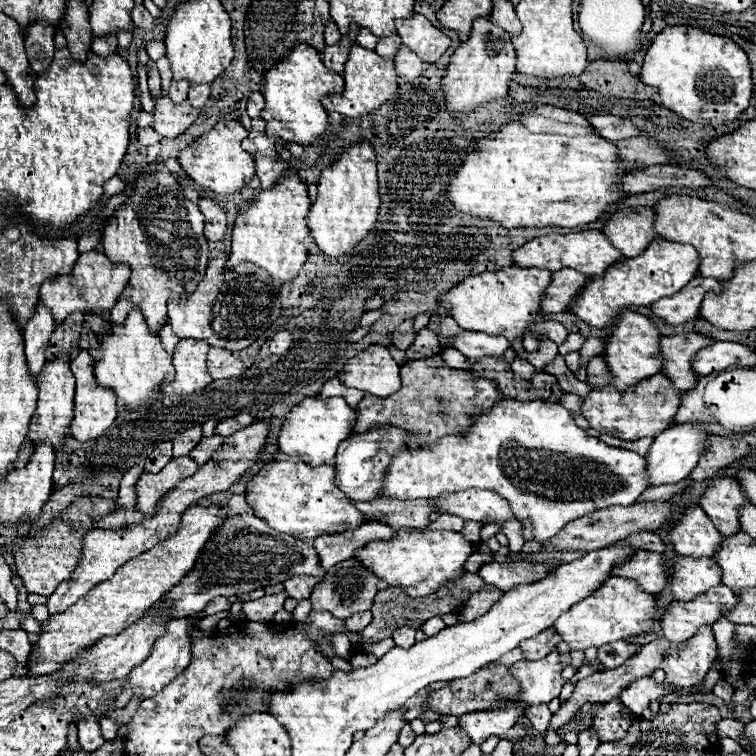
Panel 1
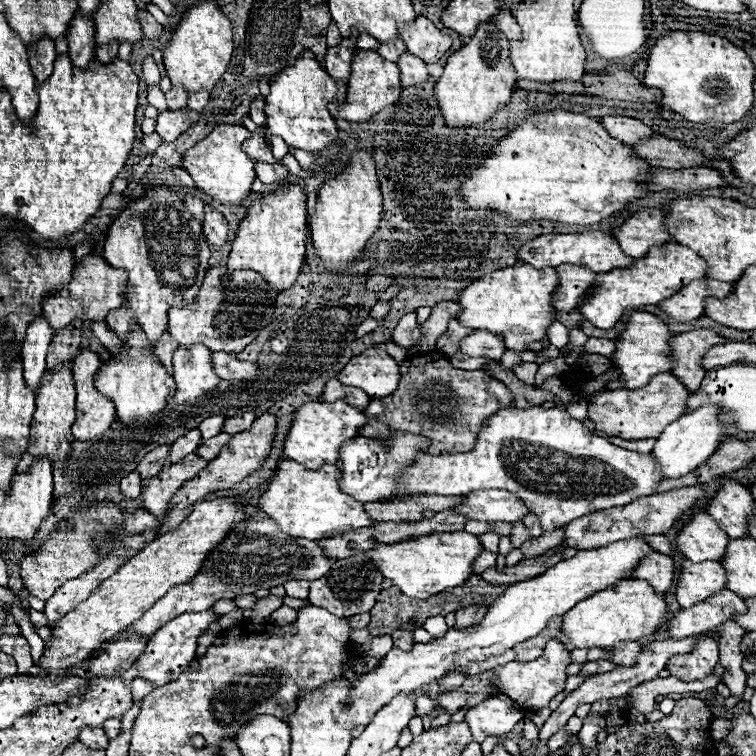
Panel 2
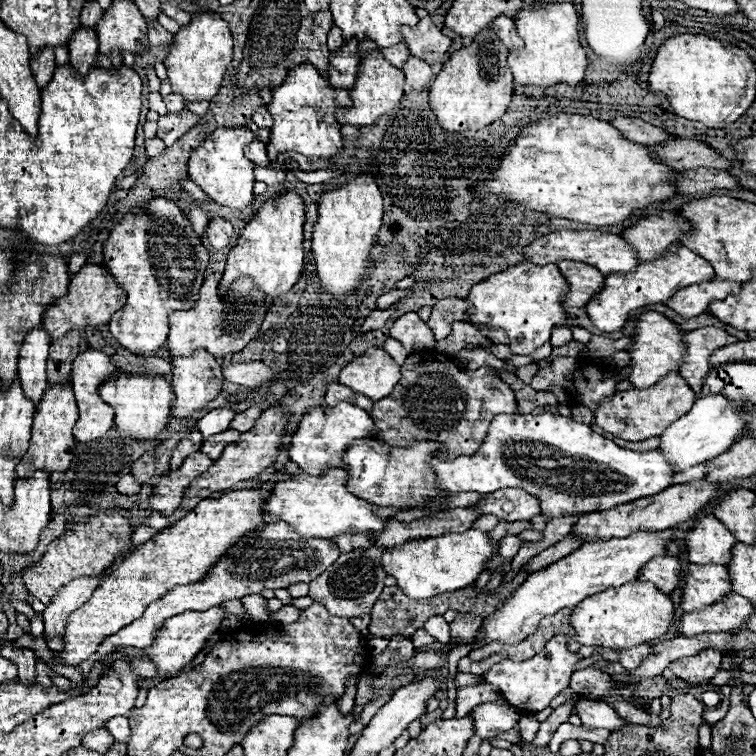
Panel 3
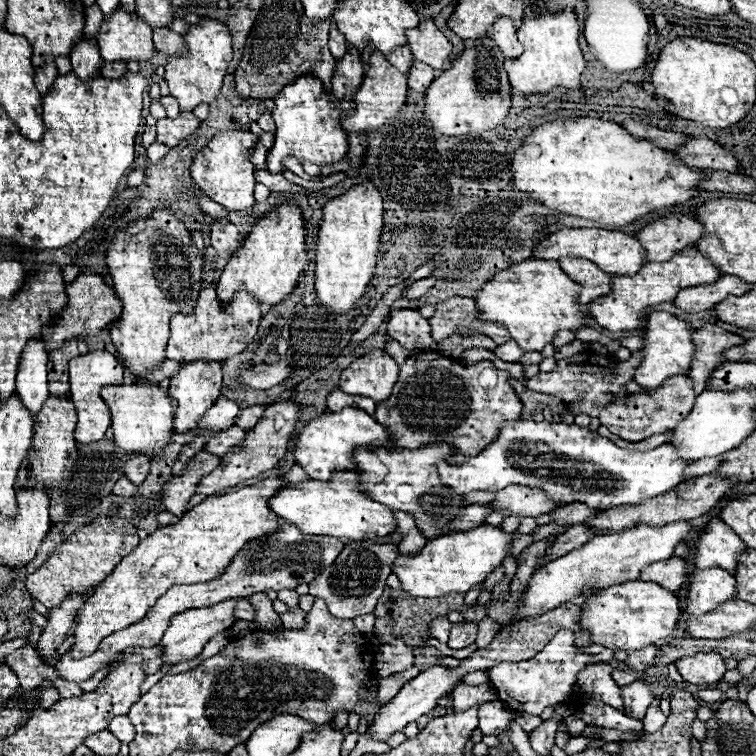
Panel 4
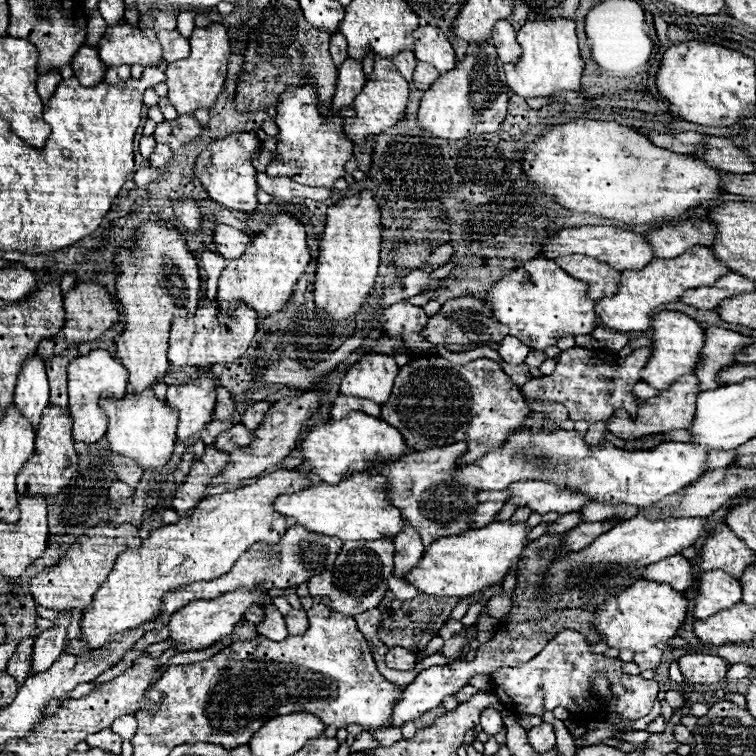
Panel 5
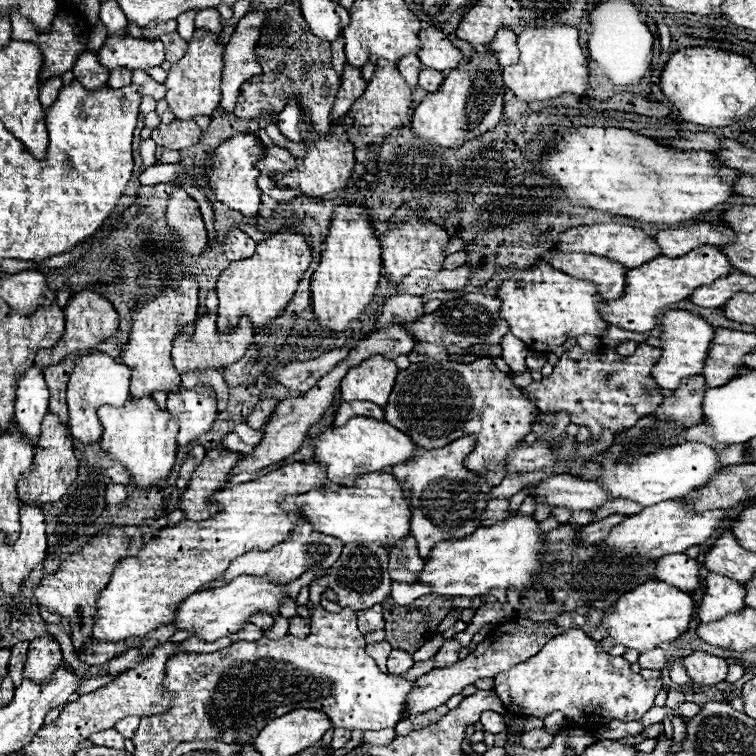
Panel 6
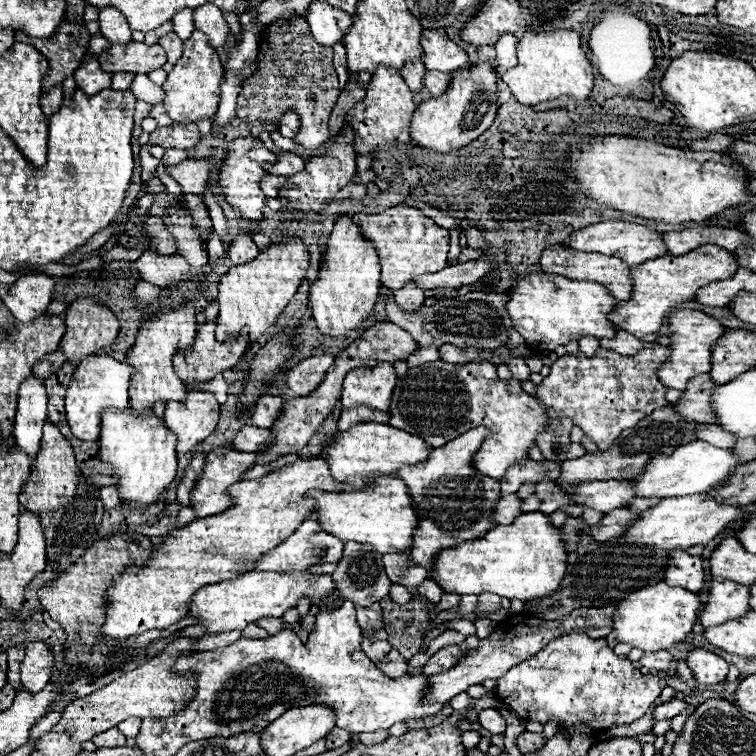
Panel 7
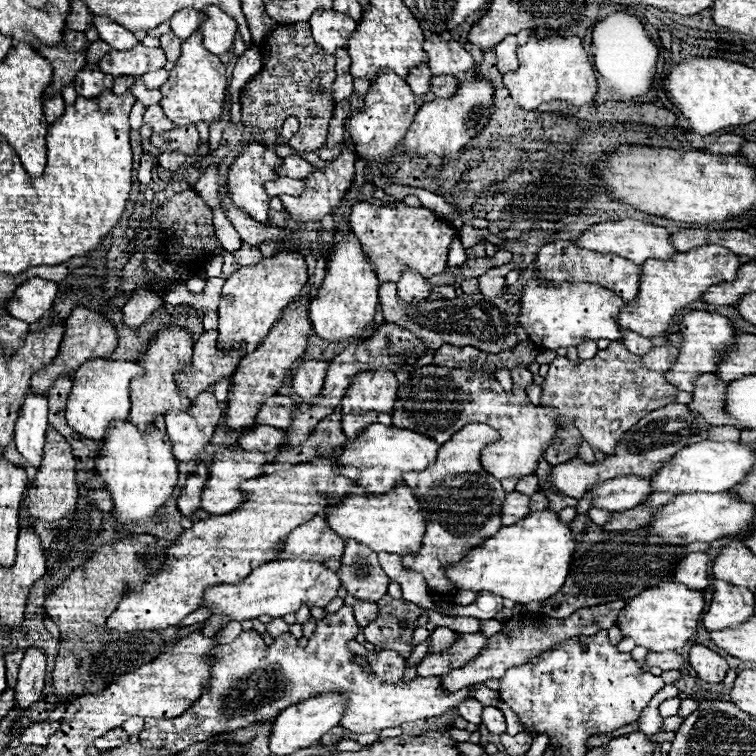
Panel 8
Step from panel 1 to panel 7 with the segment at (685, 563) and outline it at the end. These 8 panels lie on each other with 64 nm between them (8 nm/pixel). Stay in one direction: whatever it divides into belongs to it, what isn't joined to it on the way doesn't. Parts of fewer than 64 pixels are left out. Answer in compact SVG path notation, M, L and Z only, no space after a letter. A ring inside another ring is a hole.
M712 578L710 596L700 612L700 620L706 628L726 624L728 620L738 620L750 612L750 588L732 584L724 578Z

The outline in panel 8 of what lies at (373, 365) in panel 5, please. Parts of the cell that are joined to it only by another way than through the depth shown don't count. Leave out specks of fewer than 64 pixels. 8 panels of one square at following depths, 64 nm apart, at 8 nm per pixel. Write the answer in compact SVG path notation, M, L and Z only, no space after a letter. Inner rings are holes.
M378 368L376 372L362 372L352 380L348 394L340 408L342 414L364 414L364 412L394 412L398 392L398 380L394 372Z

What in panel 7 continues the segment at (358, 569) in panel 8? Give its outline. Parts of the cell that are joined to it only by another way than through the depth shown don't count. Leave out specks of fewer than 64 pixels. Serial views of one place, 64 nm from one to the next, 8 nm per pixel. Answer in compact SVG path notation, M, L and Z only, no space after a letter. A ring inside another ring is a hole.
M346 542L344 556L338 562L338 568L332 572L332 578L336 580L336 588L342 594L344 600L352 600L358 606L372 606L374 602L382 600L390 592L390 580L382 566L382 556L370 546L360 542Z

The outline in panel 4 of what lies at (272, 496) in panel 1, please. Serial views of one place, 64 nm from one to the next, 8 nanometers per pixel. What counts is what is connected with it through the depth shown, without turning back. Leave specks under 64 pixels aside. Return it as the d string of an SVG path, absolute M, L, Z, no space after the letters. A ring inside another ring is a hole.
M340 472L340 476L330 482L306 480L290 484L270 500L270 508L306 534L336 536L344 540L384 538L398 526L392 508L372 500L360 490L360 476L356 472Z

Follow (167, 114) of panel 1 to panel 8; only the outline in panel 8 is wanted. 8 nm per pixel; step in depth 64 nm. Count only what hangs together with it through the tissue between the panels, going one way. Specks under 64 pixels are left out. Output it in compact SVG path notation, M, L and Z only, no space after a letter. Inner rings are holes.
M188 124L182 128L174 128L168 132L158 132L150 136L152 146L160 148L160 152L182 152L186 156L194 156L200 146L196 126Z

